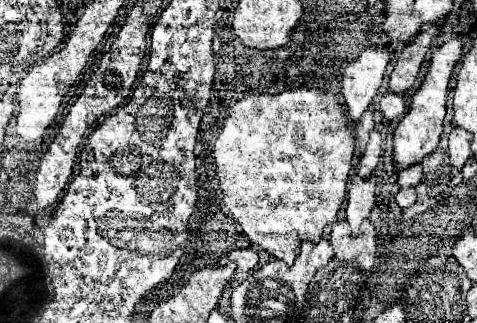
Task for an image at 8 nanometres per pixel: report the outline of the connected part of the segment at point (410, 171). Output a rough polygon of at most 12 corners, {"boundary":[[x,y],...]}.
{"boundary":[[421,165],[399,173],[401,187],[417,187],[423,179]]}

